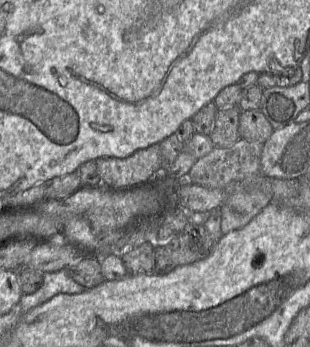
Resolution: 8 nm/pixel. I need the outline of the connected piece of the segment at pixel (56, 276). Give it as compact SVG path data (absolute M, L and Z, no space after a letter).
M66 268L55 272L45 272L41 287L33 293L23 294L17 307L22 313L25 313L57 294L79 294L85 290L84 286L71 278Z

